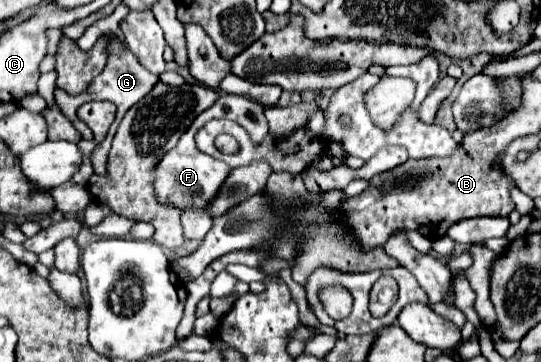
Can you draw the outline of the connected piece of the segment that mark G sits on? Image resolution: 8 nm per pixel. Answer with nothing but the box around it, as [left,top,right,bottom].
[54,39,158,173]

